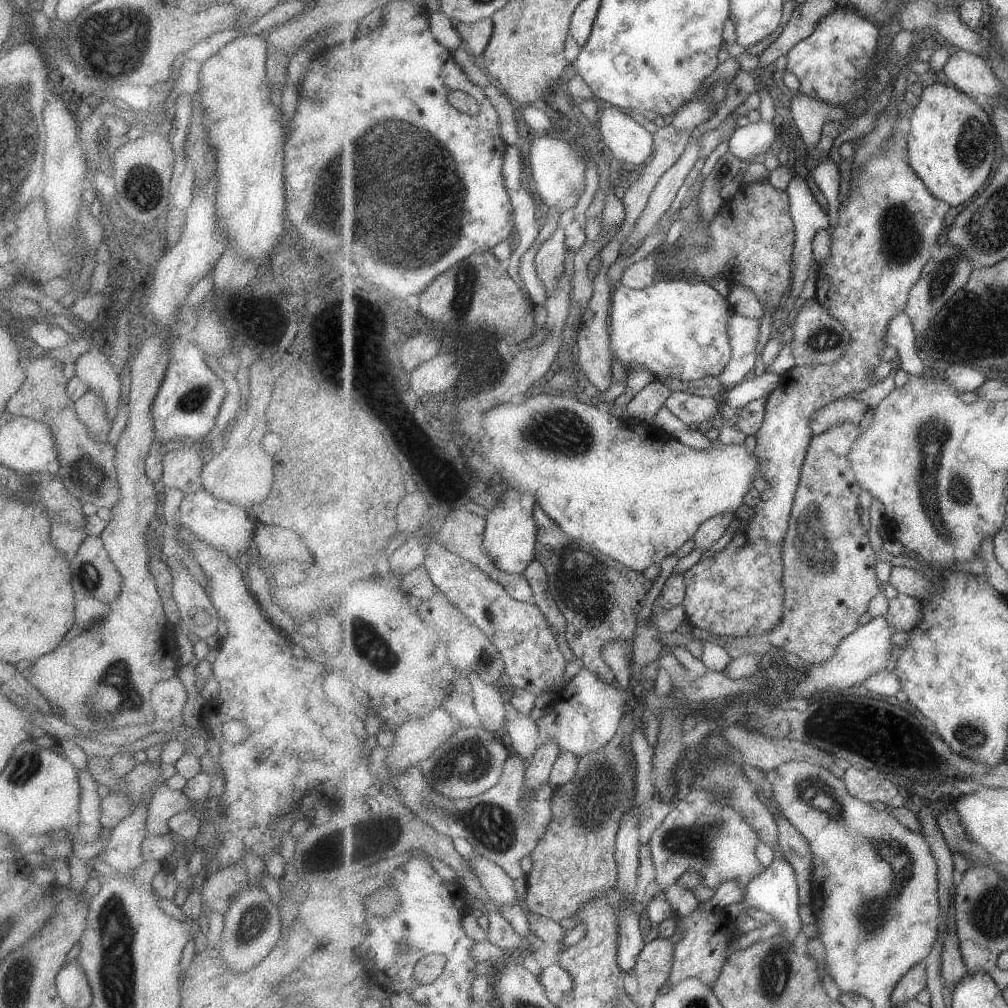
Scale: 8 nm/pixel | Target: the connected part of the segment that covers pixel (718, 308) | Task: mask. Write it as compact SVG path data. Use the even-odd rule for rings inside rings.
M682 277L677 281L671 281L666 278L663 281L657 281L657 283L650 284L647 288L643 290L632 289L628 287L616 286L616 289L613 294L610 313L611 320L611 334L610 334L610 349L613 352L613 356L619 360L625 372L630 373L630 368L633 363L639 363L644 367L647 367L647 370L650 370L657 380L664 382L665 379L679 379L681 381L694 381L697 379L702 379L706 376L719 377L720 374L723 374L725 368L730 363L732 357L732 346L730 343L730 336L728 333L729 321L730 318L735 314L733 308L728 301L728 297L725 293L717 292L717 289L711 284L707 283L705 279L699 279L694 277Z

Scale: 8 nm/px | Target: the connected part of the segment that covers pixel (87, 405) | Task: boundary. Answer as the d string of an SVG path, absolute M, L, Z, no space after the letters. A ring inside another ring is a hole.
M89 388L74 402L74 408L77 418L85 424L91 441L104 444L107 441L110 426L105 413L105 404L101 402L101 396Z

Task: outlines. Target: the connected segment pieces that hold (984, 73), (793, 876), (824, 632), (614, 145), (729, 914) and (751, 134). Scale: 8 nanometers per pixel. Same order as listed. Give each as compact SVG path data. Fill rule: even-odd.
M953 49L944 68L944 74L952 84L966 92L971 98L976 96L999 96L1005 94L1006 87L981 54L963 49Z
M777 857L765 869L765 872L758 876L748 886L748 896L743 900L743 906L763 911L772 916L779 928L779 935L787 937L791 942L797 938L797 934L803 928L801 916L799 916L799 884L797 884L797 872L784 857Z
M846 420L820 435L815 435L811 441L783 545L783 584L786 590L784 613L777 628L759 635L761 640L770 642L772 647L796 654L811 666L825 663L838 651L842 640L863 624L871 600L882 592L875 572L878 558L869 540L868 527L861 524L859 514L859 494L862 486L850 459L855 441L861 435L857 423Z
M612 105L601 111L595 127L597 136L604 141L612 156L622 163L639 166L654 154L653 134L619 107Z
M695 909L687 917L678 919L678 927L683 928L685 935L677 944L674 954L674 965L670 979L671 986L682 983L685 979L697 977L709 986L721 976L722 968L729 960L727 947L733 943L739 930L735 927L734 912L730 909L719 910L715 913L704 914Z
M760 119L755 123L749 122L737 128L728 140L729 151L747 162L757 154L768 152L777 140L779 131L776 121L769 123Z

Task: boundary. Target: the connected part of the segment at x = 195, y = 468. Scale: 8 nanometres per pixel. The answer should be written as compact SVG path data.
M179 447L162 458L160 477L162 488L175 488L183 494L191 494L202 488L200 472L202 462L194 448Z

